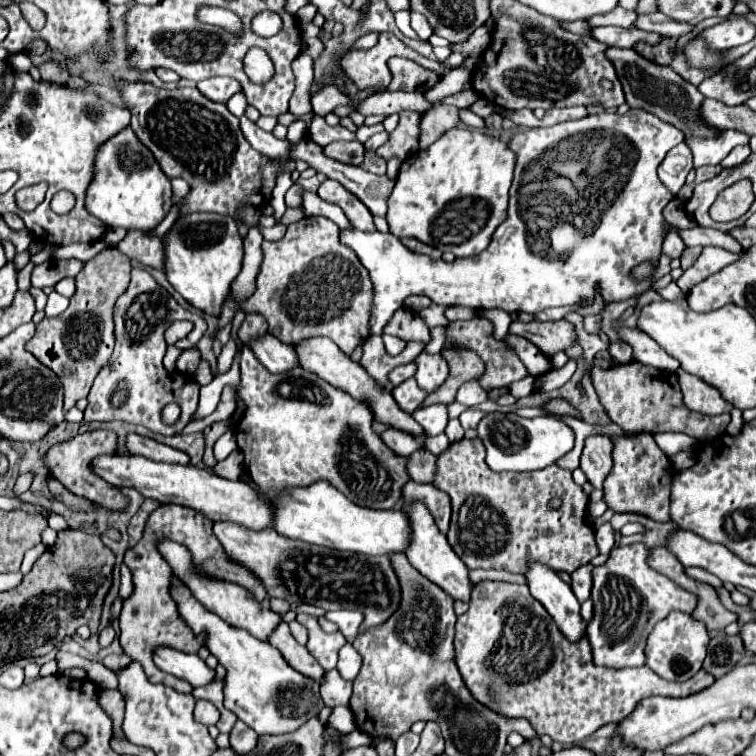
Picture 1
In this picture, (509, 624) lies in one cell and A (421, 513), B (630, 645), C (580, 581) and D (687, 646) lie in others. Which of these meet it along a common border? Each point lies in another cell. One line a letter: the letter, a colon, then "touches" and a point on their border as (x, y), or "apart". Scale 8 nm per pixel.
A: touches (471, 593)
B: touches (607, 667)
C: apart
D: touches (670, 680)

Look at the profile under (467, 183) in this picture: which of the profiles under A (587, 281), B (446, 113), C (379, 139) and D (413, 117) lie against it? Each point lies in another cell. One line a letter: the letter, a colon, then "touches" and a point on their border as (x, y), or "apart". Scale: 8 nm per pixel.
A: touches (507, 206)
B: touches (440, 137)
C: apart
D: touches (410, 155)

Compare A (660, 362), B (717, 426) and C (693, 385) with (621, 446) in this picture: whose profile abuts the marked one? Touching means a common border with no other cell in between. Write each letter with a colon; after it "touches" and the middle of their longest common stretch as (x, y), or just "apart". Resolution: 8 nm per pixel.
A: apart
B: touches (640, 431)
C: apart

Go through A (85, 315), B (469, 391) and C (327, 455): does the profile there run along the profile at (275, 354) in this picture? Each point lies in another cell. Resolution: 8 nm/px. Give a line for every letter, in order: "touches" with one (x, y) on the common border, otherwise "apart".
A: apart
B: apart
C: touches (262, 363)

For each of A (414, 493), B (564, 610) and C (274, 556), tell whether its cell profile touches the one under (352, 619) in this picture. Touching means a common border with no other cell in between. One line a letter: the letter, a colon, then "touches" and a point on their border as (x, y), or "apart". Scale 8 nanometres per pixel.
A: apart
B: apart
C: touches (350, 609)

